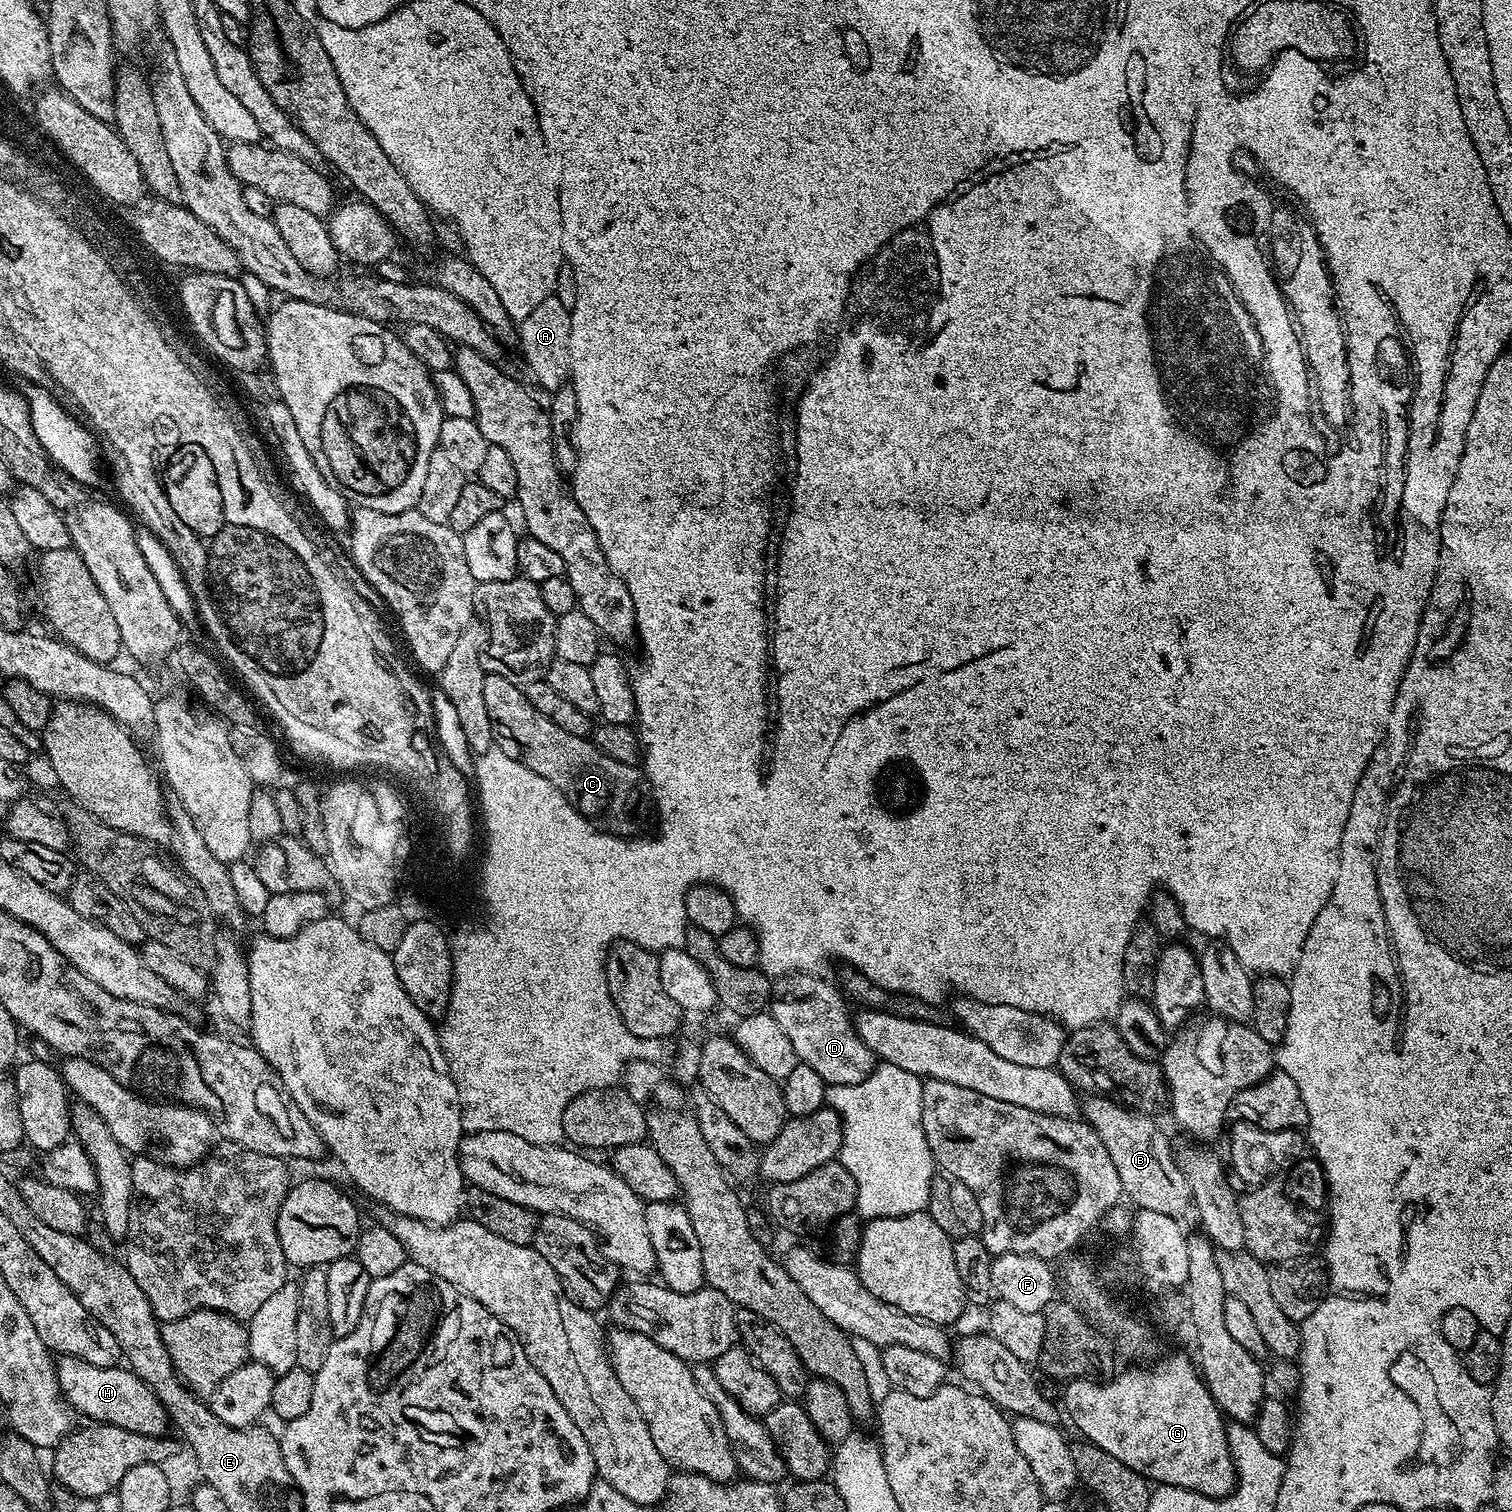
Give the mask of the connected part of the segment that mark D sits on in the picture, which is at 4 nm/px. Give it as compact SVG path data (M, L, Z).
M792 974L783 981L784 988L777 987L772 993L770 1011L774 1022L782 1026L799 1063L810 1066L822 1074L824 1083L857 1084L877 1067L878 1060L858 1038L853 1013L848 1013L839 992L816 974Z

